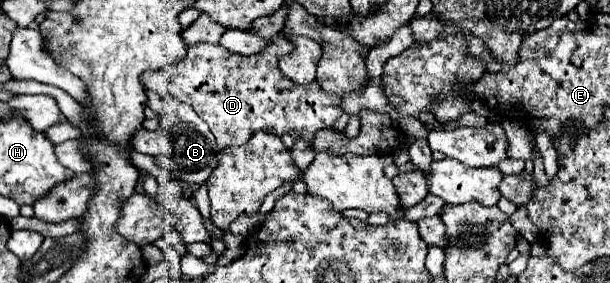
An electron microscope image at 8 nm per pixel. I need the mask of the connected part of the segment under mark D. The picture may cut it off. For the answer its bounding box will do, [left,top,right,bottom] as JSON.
[140,36,342,148]

